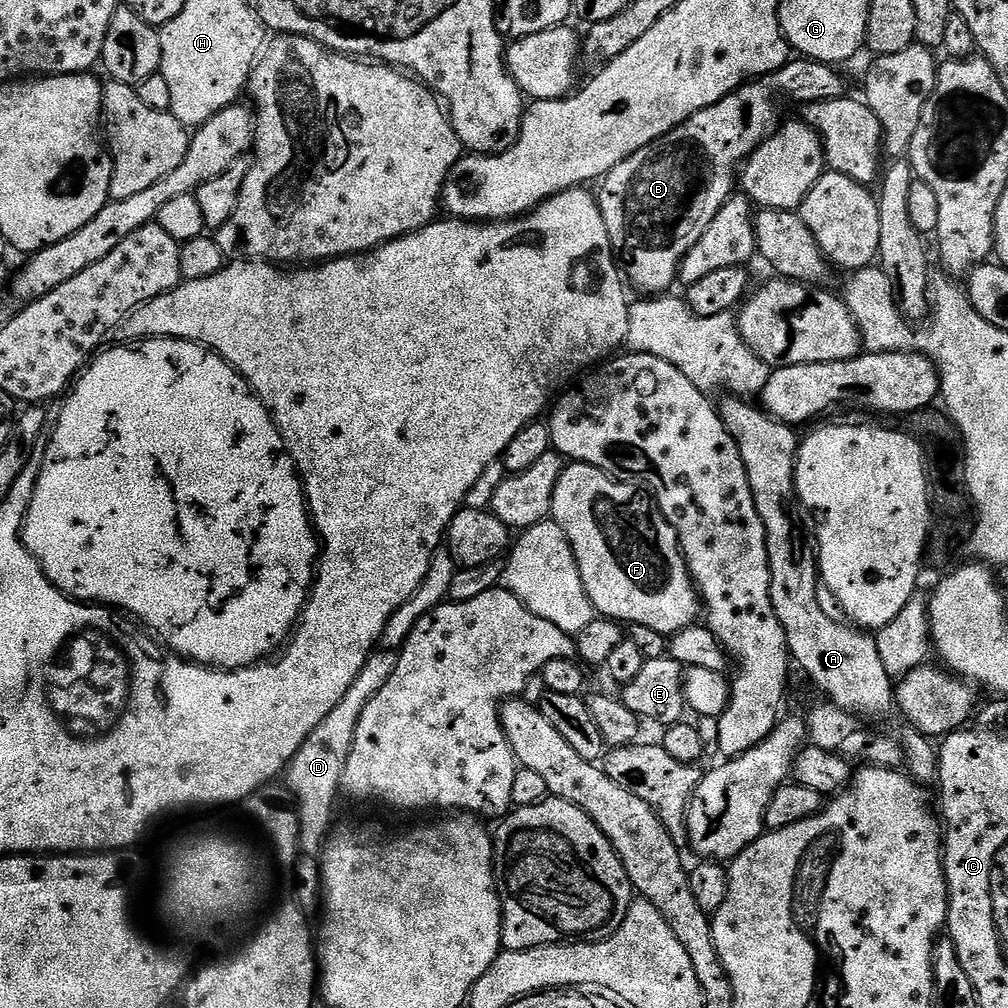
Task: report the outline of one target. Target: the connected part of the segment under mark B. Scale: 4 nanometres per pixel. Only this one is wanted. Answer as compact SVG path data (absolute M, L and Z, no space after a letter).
M789 59L788 63L771 73L763 82L749 82L726 98L714 102L714 106L698 110L698 114L682 122L679 128L650 142L650 146L630 154L630 158L614 166L614 170L603 177L599 185L600 192L598 191L602 218L612 240L612 251L618 257L623 275L631 287L633 284L634 287L641 288L644 294L664 294L671 289L668 287L672 283L677 283L682 258L690 250L690 246L694 246L694 242L698 242L698 238L706 234L710 222L714 222L714 214L718 214L729 196L733 195L734 185L738 180L738 166L743 165L749 154L781 127L776 92L785 92L790 99L800 100L799 102L843 100L849 92L848 84L840 72L843 71L817 60Z

